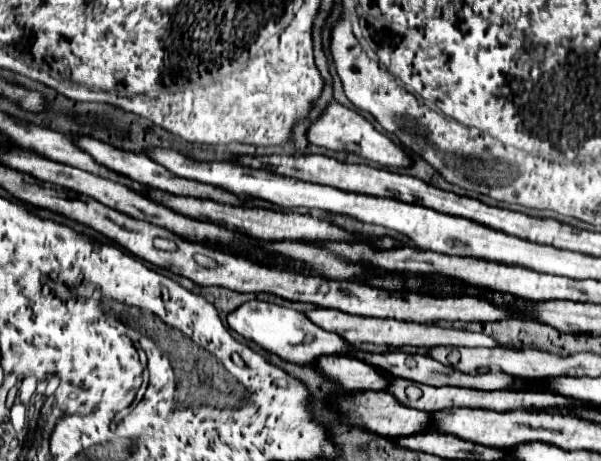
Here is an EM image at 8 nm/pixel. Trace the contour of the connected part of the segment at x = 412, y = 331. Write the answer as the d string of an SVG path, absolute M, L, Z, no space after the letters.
M315 307L305 313L315 325L319 325L325 331L337 333L341 339L345 339L349 345L357 347L361 343L375 343L375 345L415 345L415 347L433 347L433 345L451 345L451 347L495 347L495 341L483 333L471 333L471 331L459 331L459 329L443 329L439 325L419 325L419 323L405 323L397 319L371 319L371 317L357 317L333 309L321 309Z

